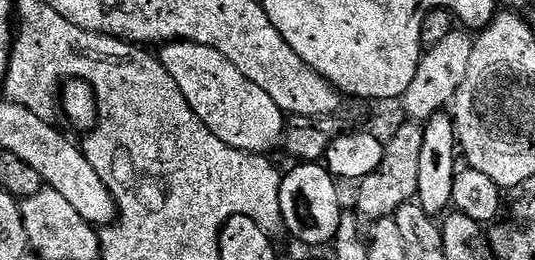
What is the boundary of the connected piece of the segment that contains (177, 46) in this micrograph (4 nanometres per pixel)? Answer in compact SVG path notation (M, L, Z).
M171 40L161 45L160 59L164 70L168 70L176 86L180 86L180 94L184 94L196 118L200 118L200 122L220 138L220 142L236 150L259 154L279 147L287 117L280 106L276 106L276 102L272 102L256 82L248 82L248 78L244 78L244 74L240 74L224 54L196 42Z

